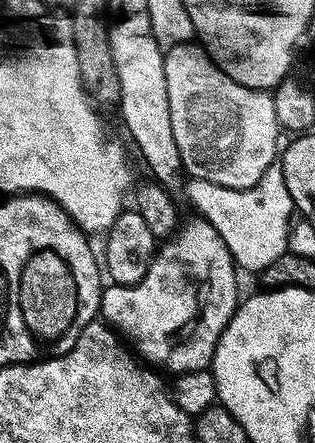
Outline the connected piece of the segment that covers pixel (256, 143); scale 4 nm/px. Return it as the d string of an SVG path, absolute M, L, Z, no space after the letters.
M198 43L181 45L180 47L169 50L169 52L166 53L164 75L168 75L168 103L172 107L172 135L176 135L176 147L180 147L180 159L182 160L183 170L195 181L216 183L220 187L228 187L229 189L251 189L252 187L256 187L260 183L260 179L264 179L264 175L280 157L280 145L278 149L280 126L278 124L276 103L274 102L273 96L271 96L269 92L260 89L249 89L240 83L236 83L236 79L232 79L226 74L226 72L210 58L210 54L202 48L201 44Z

